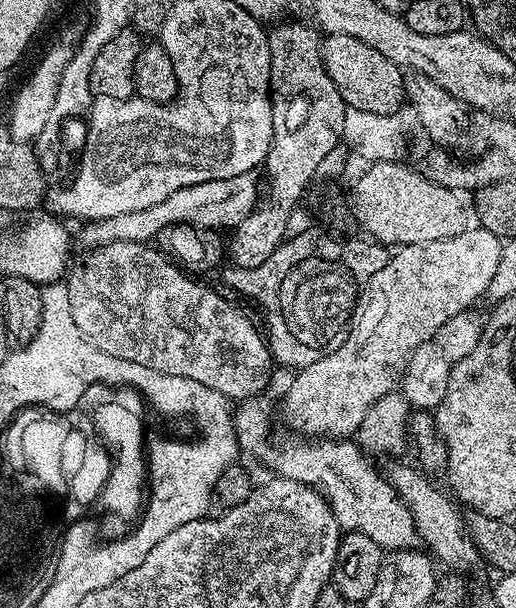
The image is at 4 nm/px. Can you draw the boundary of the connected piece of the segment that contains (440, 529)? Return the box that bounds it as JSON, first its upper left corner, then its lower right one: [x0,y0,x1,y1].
[386,462,482,574]

